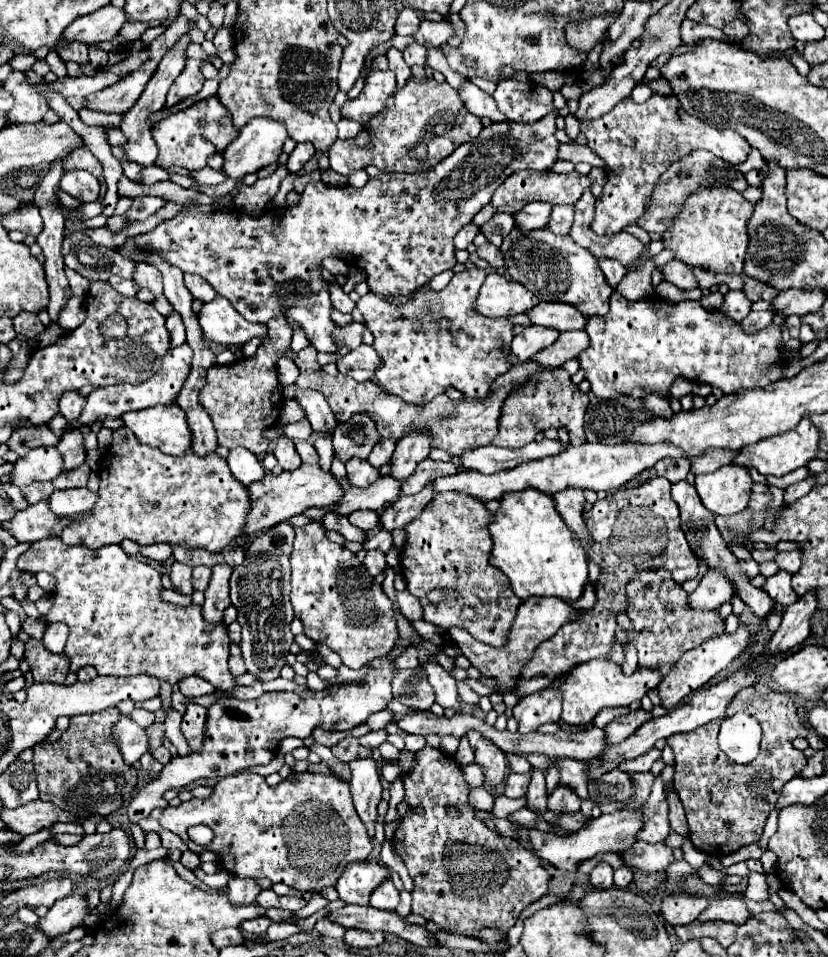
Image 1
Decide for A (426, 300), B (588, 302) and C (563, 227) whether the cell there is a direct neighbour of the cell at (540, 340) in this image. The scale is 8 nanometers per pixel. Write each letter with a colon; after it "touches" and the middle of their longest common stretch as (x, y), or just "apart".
A: touches (511, 343)
B: apart
C: apart

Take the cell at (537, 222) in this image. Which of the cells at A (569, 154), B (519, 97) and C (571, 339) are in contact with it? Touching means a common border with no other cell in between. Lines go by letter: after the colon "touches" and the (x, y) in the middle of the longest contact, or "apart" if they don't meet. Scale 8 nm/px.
A: apart
B: apart
C: apart

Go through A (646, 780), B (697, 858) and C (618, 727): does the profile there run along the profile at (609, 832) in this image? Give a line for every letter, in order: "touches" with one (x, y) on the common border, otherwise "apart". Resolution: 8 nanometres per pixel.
A: touches (630, 809)
B: apart
C: apart

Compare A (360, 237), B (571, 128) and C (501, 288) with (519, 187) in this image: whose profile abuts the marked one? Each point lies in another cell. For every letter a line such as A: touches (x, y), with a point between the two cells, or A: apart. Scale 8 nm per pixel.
A: touches (516, 172)
B: apart
C: apart

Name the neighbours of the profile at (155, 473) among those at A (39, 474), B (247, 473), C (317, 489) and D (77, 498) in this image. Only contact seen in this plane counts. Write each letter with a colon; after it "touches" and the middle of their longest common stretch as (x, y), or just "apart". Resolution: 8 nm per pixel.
A: apart
B: touches (233, 475)
C: touches (247, 511)
D: touches (91, 507)

